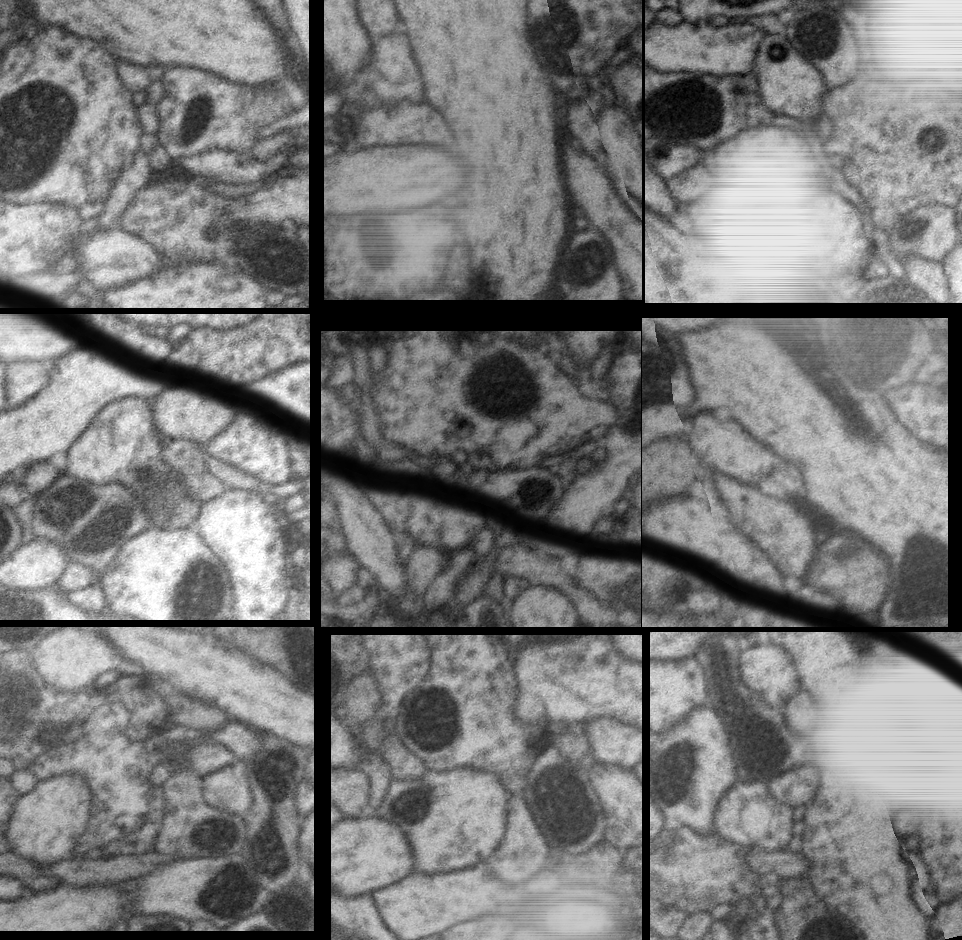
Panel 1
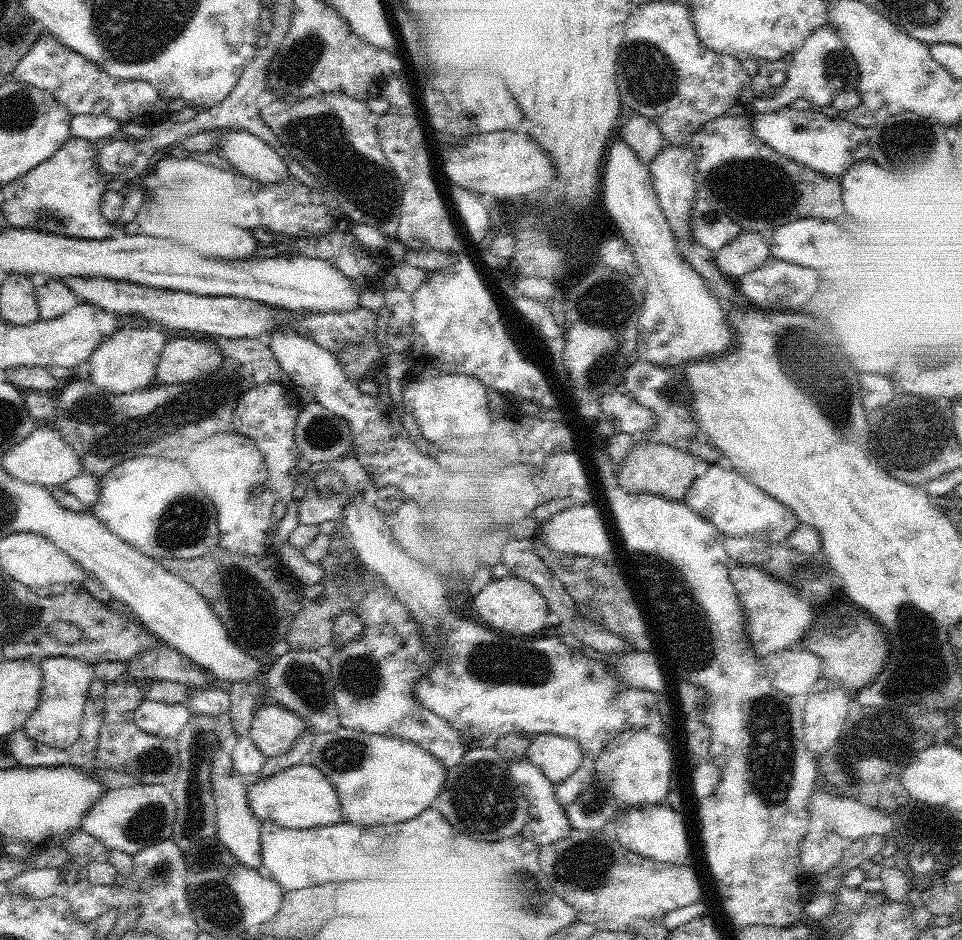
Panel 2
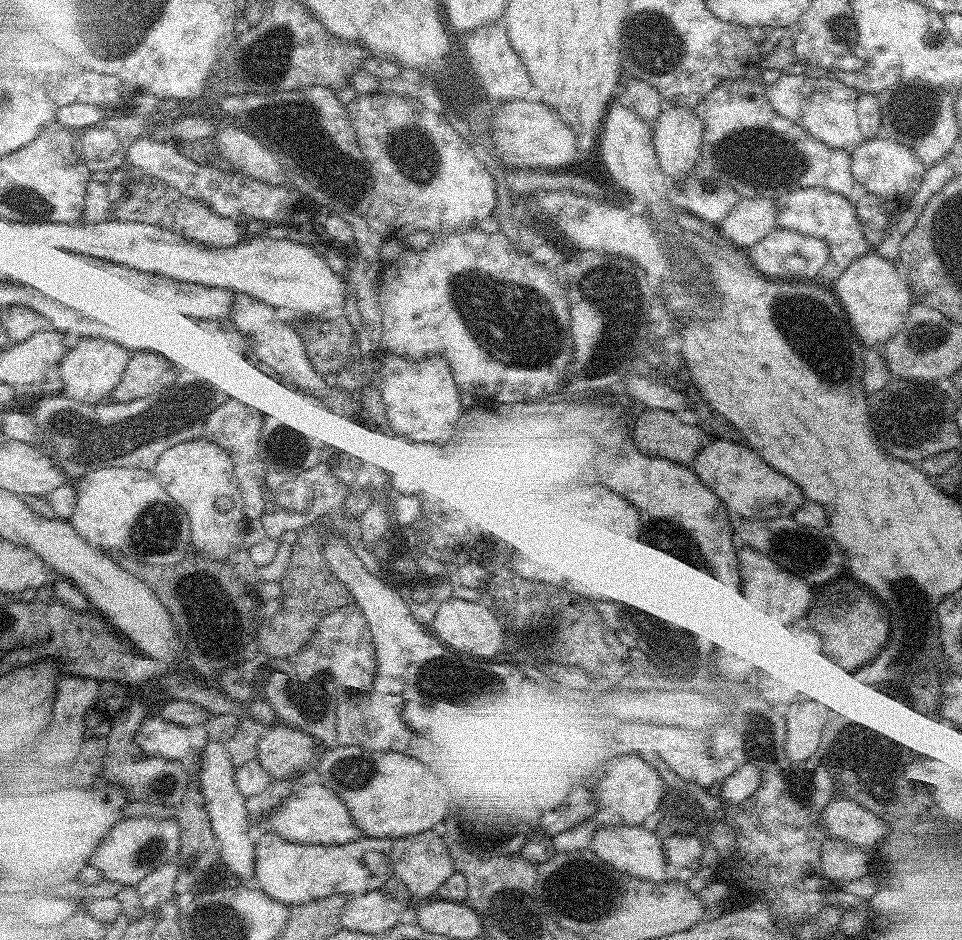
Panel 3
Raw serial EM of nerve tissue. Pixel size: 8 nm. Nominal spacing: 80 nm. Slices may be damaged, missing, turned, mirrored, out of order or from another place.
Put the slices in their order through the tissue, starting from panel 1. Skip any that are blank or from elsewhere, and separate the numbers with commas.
1, 2, 3

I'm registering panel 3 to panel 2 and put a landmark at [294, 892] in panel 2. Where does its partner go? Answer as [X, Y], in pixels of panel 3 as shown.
[296, 912]

